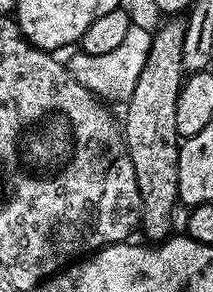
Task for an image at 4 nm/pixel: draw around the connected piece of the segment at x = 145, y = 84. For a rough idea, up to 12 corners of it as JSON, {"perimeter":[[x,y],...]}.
{"perimeter":[[186,20],[153,32],[126,103],[122,145],[139,232],[167,241],[182,138],[174,114]]}

